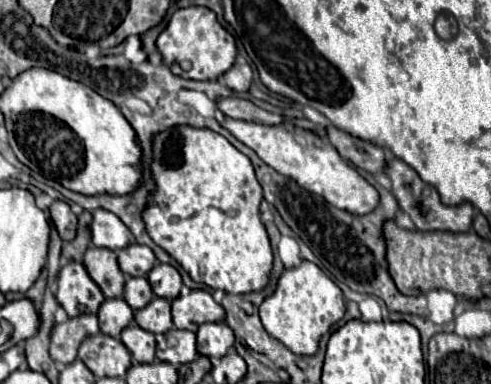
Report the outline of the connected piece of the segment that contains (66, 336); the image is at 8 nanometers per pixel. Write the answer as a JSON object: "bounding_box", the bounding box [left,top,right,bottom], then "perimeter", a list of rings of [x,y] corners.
{"bounding_box":[50,315,100,365],"perimeter":[[[80,315],[70,319],[68,323],[56,325],[52,331],[52,341],[50,341],[50,353],[56,363],[68,365],[78,357],[78,347],[88,335],[100,333],[98,329],[98,317],[96,315]]]}

